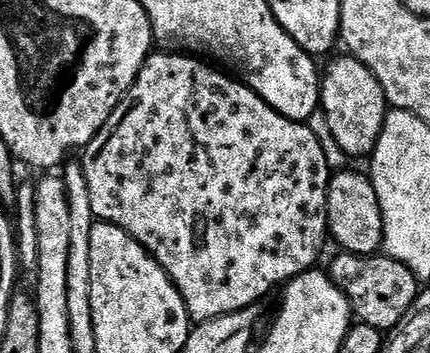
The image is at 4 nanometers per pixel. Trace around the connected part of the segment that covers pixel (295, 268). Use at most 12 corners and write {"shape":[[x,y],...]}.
{"shape":[[151,55],[80,156],[191,321],[328,240],[309,123]]}

